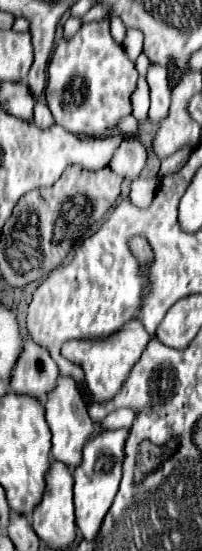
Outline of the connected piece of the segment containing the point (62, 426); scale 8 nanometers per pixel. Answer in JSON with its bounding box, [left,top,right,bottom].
[45,375,93,469]

